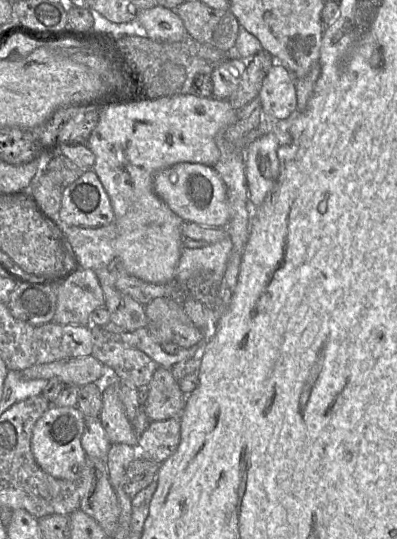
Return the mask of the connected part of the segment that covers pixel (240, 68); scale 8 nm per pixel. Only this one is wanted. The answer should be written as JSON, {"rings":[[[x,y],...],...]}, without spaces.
{"rings":[[[238,57],[229,58],[219,64],[210,74],[213,97],[227,100],[239,87],[247,61]]]}

